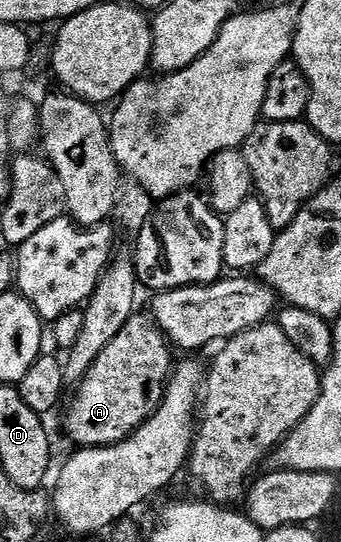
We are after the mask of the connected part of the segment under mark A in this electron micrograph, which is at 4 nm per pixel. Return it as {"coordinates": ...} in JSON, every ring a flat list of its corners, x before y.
{"coordinates":[[135,315,128,319,124,327,120,327,120,335,100,351,100,359,92,363,88,375,78,382,74,402,66,413,66,433,78,447,97,447,99,445,115,445,128,435,137,431,143,423,158,410,158,404,166,394,166,383,176,364,172,346,166,340,166,334,159,329,153,316]]}

